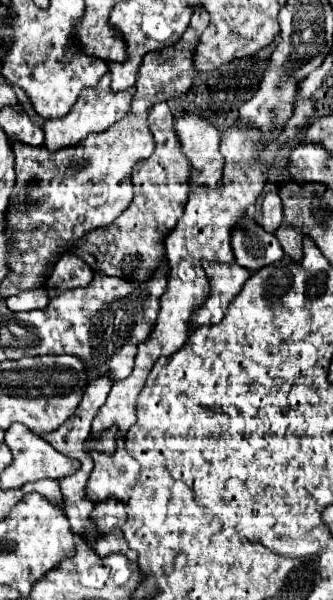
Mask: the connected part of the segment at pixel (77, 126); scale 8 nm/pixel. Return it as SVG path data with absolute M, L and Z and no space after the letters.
M105 73L95 87L87 87L87 89L81 91L81 95L77 97L77 101L73 103L71 111L65 117L47 119L47 123L43 127L43 131L45 131L43 147L47 151L59 151L59 149L65 149L65 147L79 145L91 133L107 131L113 123L117 123L121 117L127 115L134 95L135 86L118 92L109 91L109 73Z

